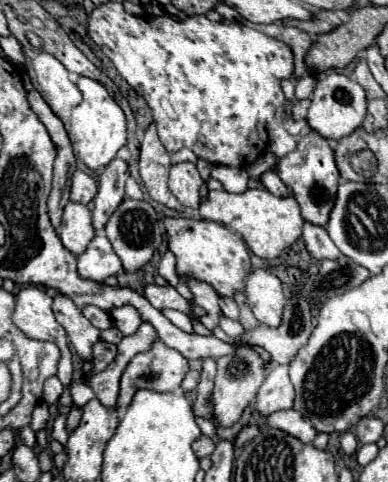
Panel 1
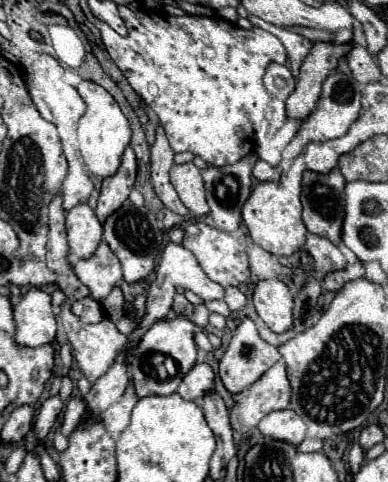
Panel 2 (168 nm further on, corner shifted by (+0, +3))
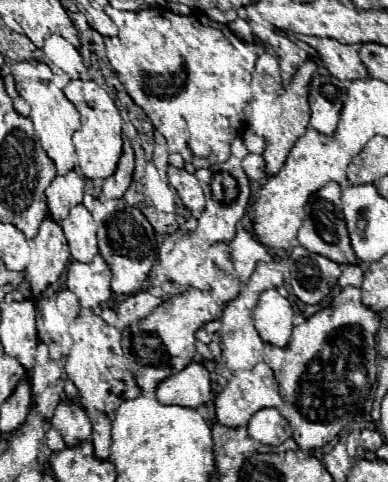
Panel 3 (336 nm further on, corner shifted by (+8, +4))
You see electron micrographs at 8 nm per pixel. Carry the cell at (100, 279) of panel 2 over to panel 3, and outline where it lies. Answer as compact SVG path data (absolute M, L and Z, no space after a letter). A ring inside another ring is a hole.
M96 256L88 264L72 262L66 274L66 286L78 298L78 304L84 310L92 310L110 300L110 278L112 274L106 262L100 256Z

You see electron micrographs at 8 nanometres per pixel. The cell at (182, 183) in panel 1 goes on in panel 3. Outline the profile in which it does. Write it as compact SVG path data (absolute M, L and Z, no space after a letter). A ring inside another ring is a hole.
M170 166L168 168L168 182L176 190L176 194L180 196L182 204L192 214L200 214L204 210L204 192L202 192L196 176L188 174L186 170L178 170L178 168Z

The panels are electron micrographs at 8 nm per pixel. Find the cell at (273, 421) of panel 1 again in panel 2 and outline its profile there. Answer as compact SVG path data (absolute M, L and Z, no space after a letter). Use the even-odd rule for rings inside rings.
M292 409L268 413L258 423L258 429L262 431L262 435L270 435L274 439L282 439L292 445L300 445L306 437L306 423Z

